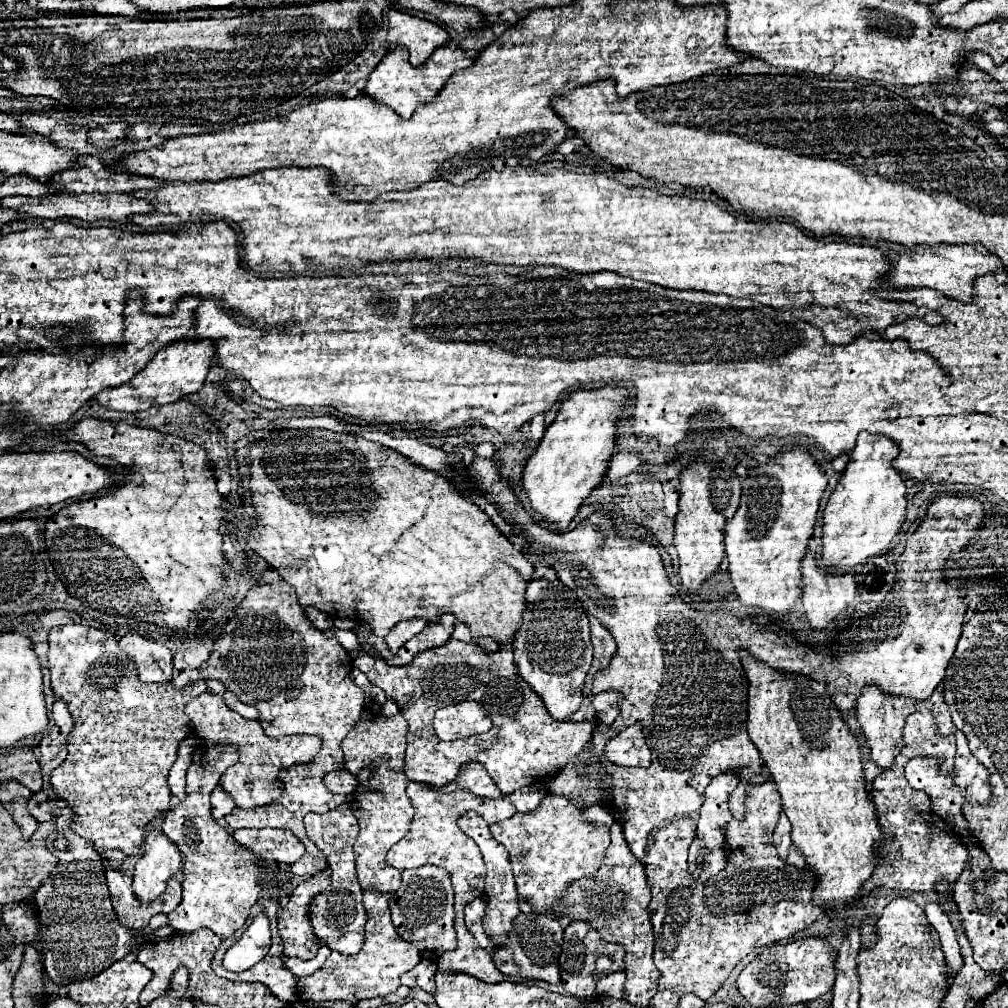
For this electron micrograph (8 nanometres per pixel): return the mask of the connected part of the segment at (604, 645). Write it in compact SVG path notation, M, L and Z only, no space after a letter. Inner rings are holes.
M589 616L589 620L591 620L591 644L595 650L593 664L589 670L593 676L595 672L599 672L599 668L605 668L611 662L617 646L615 646L613 636L607 632L607 628L603 628L603 624L599 624L599 620L595 620L593 616Z

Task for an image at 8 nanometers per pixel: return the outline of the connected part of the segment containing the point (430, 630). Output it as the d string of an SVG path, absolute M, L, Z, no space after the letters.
M443 616L443 620L439 620L439 624L427 624L427 628L423 632L415 634L411 640L407 640L407 644L403 644L403 648L399 648L399 652L393 654L387 662L395 664L395 666L409 664L417 652L445 644L451 638L453 628L455 628L455 616Z

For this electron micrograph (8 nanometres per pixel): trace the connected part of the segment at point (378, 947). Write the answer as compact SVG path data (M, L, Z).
M367 888L363 892L363 904L367 910L367 926L365 926L365 942L363 948L353 954L345 956L339 952L331 952L325 964L311 976L297 980L299 1000L341 1000L350 1004L357 1004L359 1000L371 998L371 996L387 996L395 992L401 982L399 976L415 968L421 958L419 950L413 944L407 944L399 938L395 928L391 926L391 912L389 912L389 900L391 896L383 892L375 892Z

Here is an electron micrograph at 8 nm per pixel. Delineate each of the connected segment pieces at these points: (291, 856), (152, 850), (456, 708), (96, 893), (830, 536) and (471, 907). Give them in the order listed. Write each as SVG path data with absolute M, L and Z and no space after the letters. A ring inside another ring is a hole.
M281 828L235 830L233 838L239 846L251 848L251 852L259 854L259 858L275 860L275 864L293 864L305 852L295 834Z
M157 826L147 830L145 852L135 864L133 890L141 902L151 902L163 894L167 880L181 870L181 852Z
M475 701L451 704L435 712L435 734L441 740L459 740L485 734L493 726L484 708Z
M70 828L62 830L62 833L70 843L70 850L59 851L54 848L53 842L59 834L57 830L47 837L46 847L55 855L58 865L67 865L67 868L53 868L51 876L43 882L43 888L35 892L45 972L59 986L97 976L117 960L125 958L131 952L129 944L133 942L143 944L167 940L175 932L171 926L157 928L155 932L143 932L143 928L131 930L119 924L119 918L115 916L109 900L103 862L93 844Z
M861 432L857 436L857 444L849 456L849 464L825 506L823 556L819 560L821 566L833 572L851 572L867 558L881 554L889 546L893 536L901 530L907 498L905 482L891 464L897 454L897 442L887 436L869 432Z
M479 896L475 898L471 904L467 904L465 908L465 924L469 928L469 932L477 938L477 942L487 948L491 944L485 928L483 928L483 916L485 916L485 910L487 910L487 898L485 896Z

